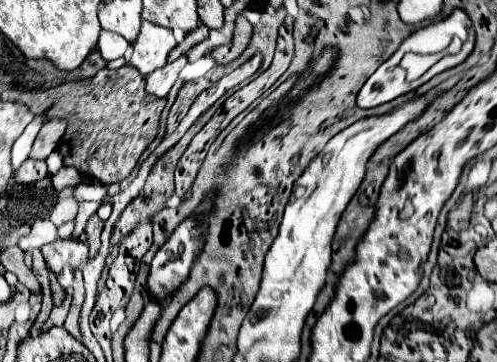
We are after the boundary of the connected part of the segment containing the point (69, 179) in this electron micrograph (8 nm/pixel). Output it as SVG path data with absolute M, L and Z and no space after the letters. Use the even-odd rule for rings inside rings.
M61 167L55 175L51 175L51 183L55 191L61 191L65 187L75 187L81 183L81 175L75 167Z

